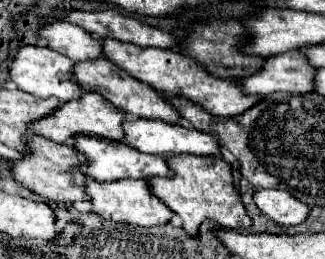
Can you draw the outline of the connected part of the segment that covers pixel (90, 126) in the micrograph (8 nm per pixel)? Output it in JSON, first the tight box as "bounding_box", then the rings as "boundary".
{"bounding_box":[30,92,124,142],"boundary":[[[82,92],[78,100],[68,100],[64,104],[60,104],[52,114],[48,114],[46,118],[40,118],[36,122],[30,124],[32,132],[38,136],[44,136],[48,140],[54,142],[66,142],[72,136],[78,134],[88,134],[88,136],[100,136],[100,138],[108,138],[108,140],[122,140],[122,130],[120,130],[120,122],[122,122],[124,114],[114,108],[108,100],[104,100],[100,94],[96,92]]]}

